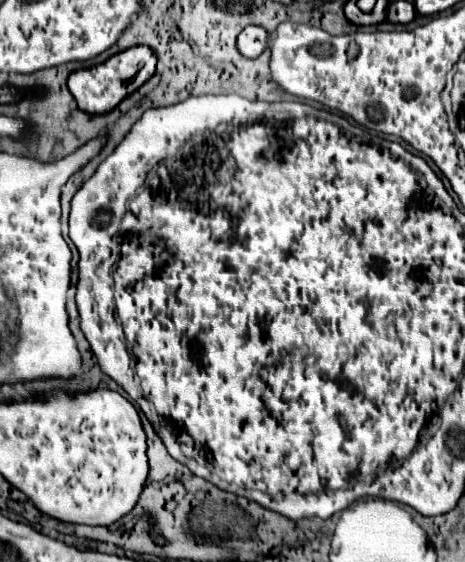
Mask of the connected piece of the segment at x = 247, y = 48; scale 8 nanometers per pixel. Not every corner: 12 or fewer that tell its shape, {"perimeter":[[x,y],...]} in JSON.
{"perimeter":[[247,26],[237,36],[237,48],[257,58],[267,46],[261,26]]}

